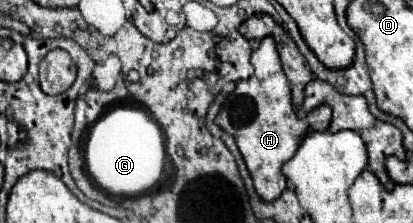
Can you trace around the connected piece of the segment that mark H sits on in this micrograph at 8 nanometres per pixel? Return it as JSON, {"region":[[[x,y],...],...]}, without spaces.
{"region":[[[271,36],[263,38],[261,46],[251,54],[251,64],[255,68],[253,76],[249,76],[247,80],[239,80],[237,88],[227,96],[215,122],[235,136],[243,160],[251,172],[257,194],[265,202],[271,202],[277,196],[281,196],[281,192],[287,188],[287,180],[281,174],[283,162],[287,162],[295,154],[301,140],[309,132],[329,128],[331,108],[327,104],[321,104],[319,108],[311,110],[305,118],[297,118],[295,108],[291,104],[291,88],[283,74],[281,60]]]}

